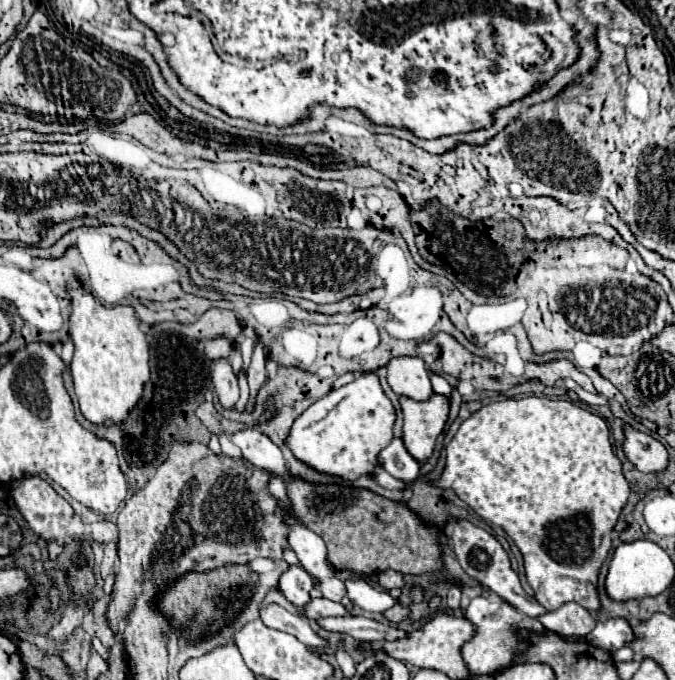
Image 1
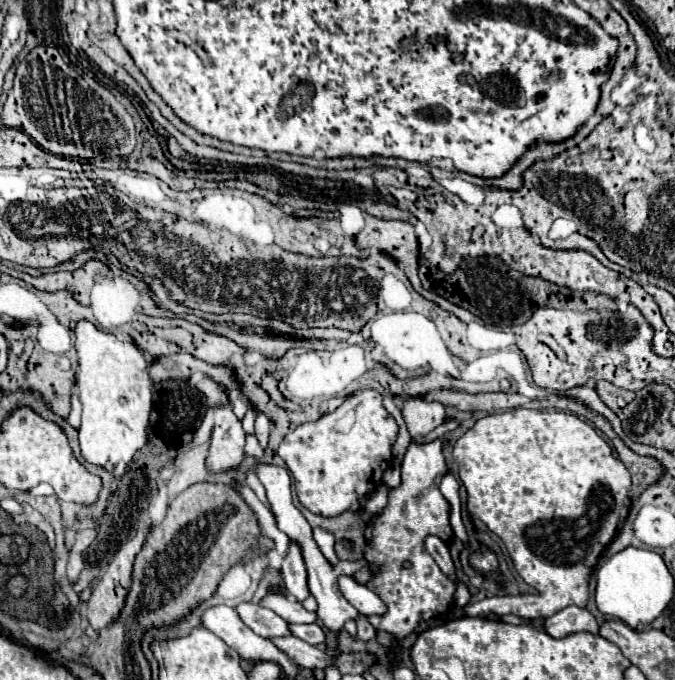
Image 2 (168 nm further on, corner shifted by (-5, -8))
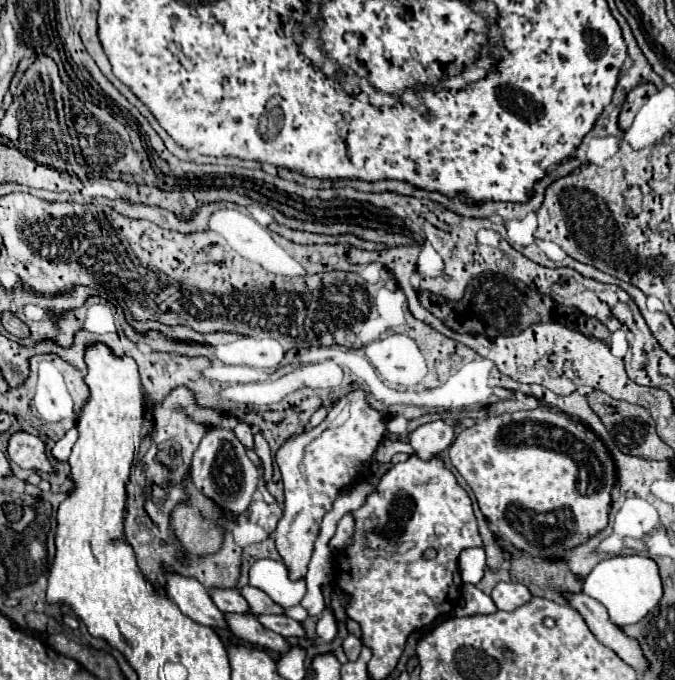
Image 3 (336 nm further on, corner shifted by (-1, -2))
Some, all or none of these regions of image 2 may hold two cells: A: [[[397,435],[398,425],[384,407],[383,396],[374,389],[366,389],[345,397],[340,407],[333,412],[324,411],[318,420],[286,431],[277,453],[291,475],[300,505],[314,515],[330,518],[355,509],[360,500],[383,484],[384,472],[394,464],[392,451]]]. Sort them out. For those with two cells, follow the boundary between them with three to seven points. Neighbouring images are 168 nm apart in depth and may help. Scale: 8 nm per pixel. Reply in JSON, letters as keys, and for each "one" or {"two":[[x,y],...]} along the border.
{"A":"one"}

